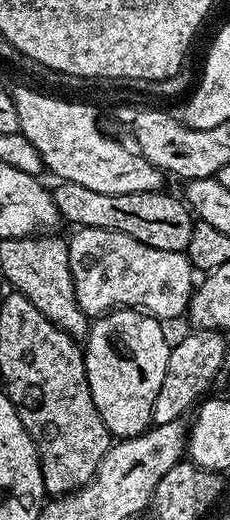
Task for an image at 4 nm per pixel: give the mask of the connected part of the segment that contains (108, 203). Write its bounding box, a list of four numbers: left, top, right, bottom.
[51,180,195,252]

